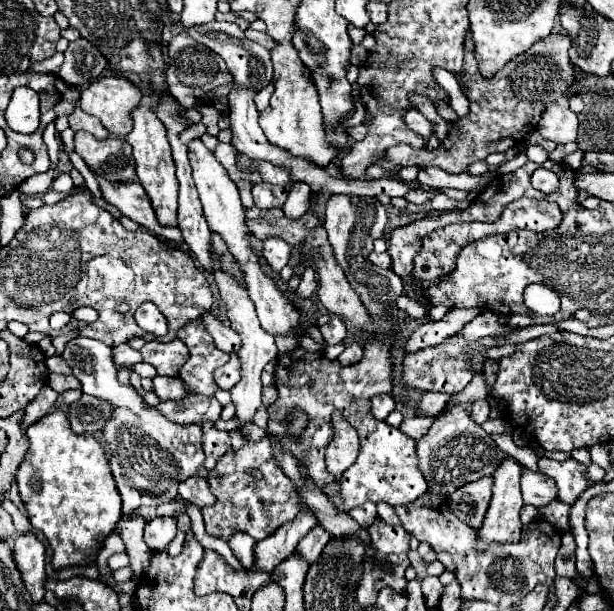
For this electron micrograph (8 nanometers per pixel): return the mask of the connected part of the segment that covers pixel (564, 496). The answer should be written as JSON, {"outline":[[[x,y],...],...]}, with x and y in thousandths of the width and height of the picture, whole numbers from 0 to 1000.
{"outline":[[[883,748],[876,755],[876,761],[889,781],[906,787],[909,817],[915,823],[935,827],[935,820],[964,794],[964,787],[954,781],[958,764],[941,758],[938,751],[922,751],[919,758],[909,758],[909,755]]]}

